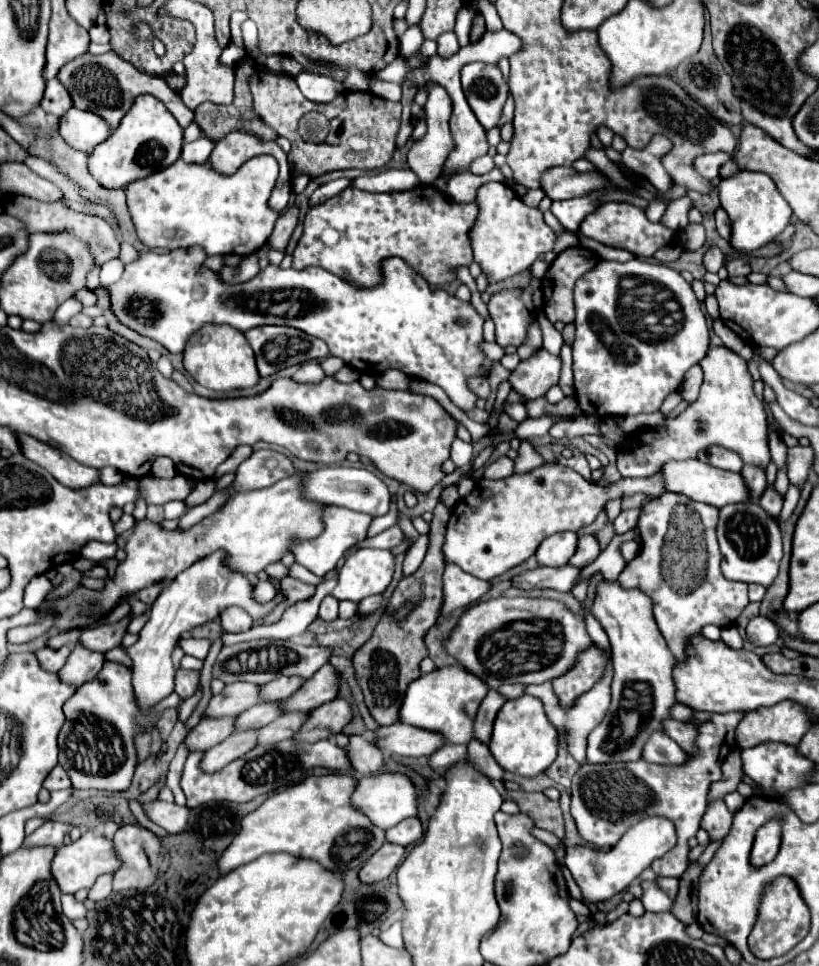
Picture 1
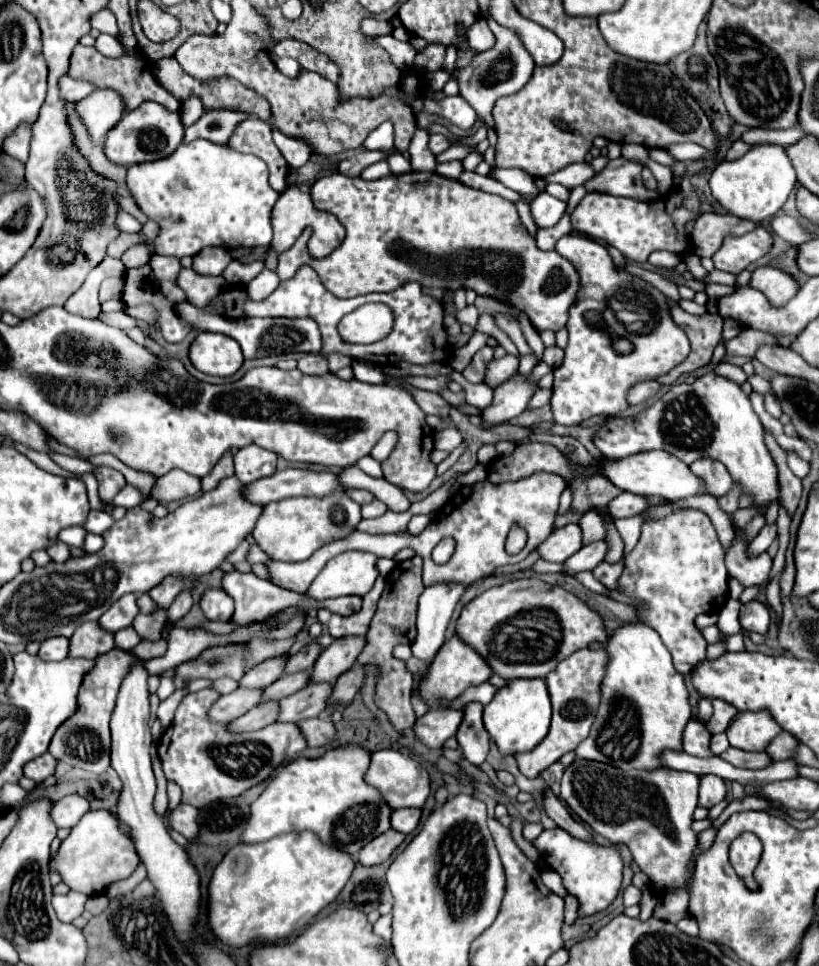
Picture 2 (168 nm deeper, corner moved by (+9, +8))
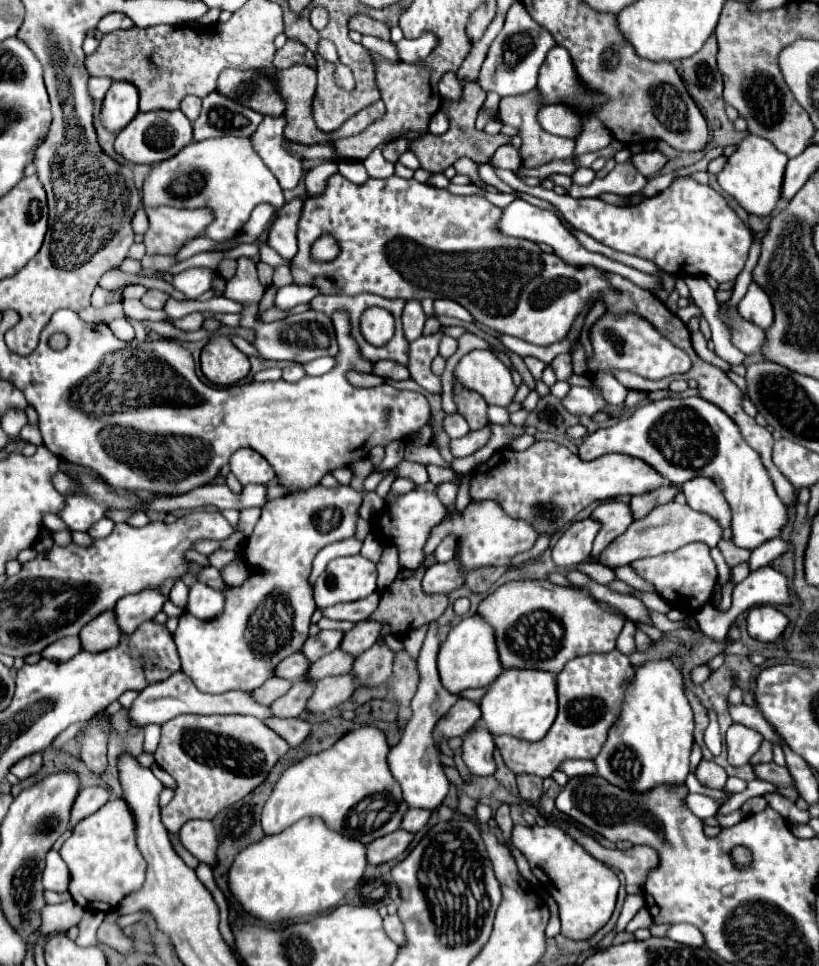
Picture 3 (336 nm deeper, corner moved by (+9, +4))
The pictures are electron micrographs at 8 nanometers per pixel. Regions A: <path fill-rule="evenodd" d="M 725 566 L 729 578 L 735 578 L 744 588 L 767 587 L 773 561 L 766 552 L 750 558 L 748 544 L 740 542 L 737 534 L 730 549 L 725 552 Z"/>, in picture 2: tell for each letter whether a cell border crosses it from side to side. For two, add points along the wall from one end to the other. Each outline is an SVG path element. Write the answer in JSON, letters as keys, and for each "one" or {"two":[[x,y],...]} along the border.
{"A":"one"}

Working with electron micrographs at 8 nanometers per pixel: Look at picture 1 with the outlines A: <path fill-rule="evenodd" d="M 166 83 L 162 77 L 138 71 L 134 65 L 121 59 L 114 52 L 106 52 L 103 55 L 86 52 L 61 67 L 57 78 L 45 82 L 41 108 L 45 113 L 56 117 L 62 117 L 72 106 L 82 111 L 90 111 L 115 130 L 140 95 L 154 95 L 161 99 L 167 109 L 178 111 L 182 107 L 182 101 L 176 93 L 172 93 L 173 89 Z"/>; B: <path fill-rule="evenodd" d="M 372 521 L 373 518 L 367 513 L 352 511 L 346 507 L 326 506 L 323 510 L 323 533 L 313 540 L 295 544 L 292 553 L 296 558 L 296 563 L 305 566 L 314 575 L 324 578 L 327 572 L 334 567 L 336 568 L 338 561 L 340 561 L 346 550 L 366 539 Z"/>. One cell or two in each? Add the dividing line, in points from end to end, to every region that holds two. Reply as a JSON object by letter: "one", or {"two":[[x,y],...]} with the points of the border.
{"A":{"two":[[57,77],[68,91],[73,105]]},"B":"one"}

